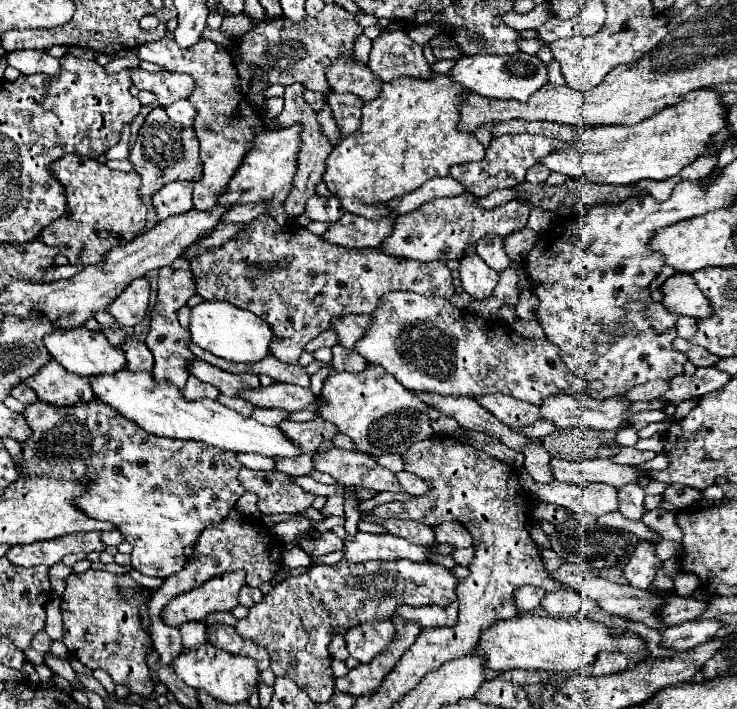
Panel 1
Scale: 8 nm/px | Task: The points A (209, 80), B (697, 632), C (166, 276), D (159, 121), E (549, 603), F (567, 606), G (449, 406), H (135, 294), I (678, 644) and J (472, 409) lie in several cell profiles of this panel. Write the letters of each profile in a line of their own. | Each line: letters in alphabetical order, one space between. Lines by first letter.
A
B I
C
D
E F
G J
H

